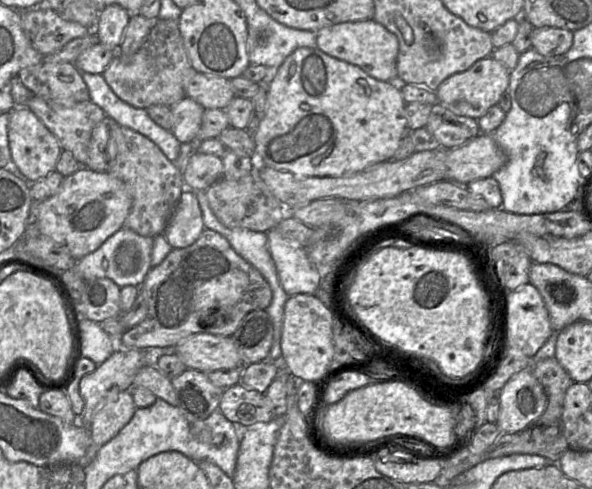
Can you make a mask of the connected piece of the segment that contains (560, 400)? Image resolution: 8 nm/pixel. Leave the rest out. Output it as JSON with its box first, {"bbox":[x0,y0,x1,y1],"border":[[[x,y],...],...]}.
{"bbox":[529,357,574,426],"border":[[[555,357],[533,362],[529,370],[542,384],[547,394],[545,412],[531,426],[559,425],[567,389],[574,383]]]}

